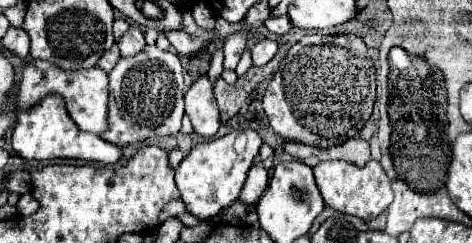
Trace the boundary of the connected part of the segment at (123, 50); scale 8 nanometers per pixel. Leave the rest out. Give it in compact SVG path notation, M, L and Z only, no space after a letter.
M130 26L116 44L118 44L118 48L120 48L120 56L124 56L124 58L138 54L138 50L142 50L142 48L146 46L142 30L136 28L136 26Z

